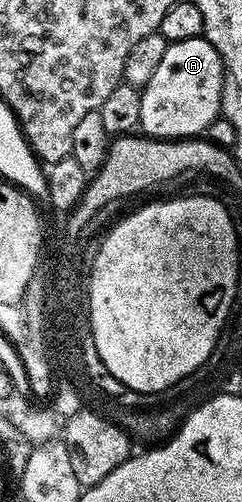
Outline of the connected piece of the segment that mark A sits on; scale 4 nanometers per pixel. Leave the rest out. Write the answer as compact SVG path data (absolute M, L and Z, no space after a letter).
M202 37L168 42L165 58L141 88L142 134L156 139L199 137L223 110L223 62L213 45Z

